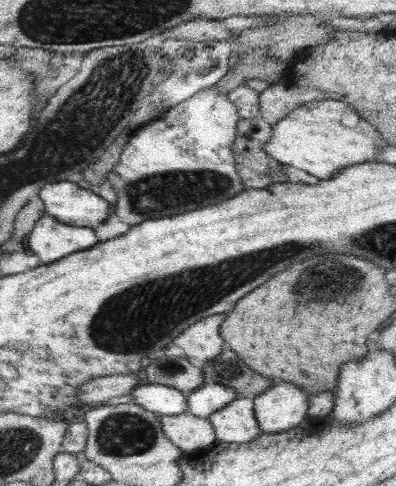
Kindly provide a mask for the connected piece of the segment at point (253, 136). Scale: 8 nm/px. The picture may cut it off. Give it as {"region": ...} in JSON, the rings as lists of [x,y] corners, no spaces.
{"region":[[[261,116],[255,118],[239,118],[236,123],[236,136],[230,145],[234,167],[245,188],[261,190],[275,183],[285,183],[286,175],[281,164],[263,151],[264,143],[271,135],[272,125],[266,124]]]}

